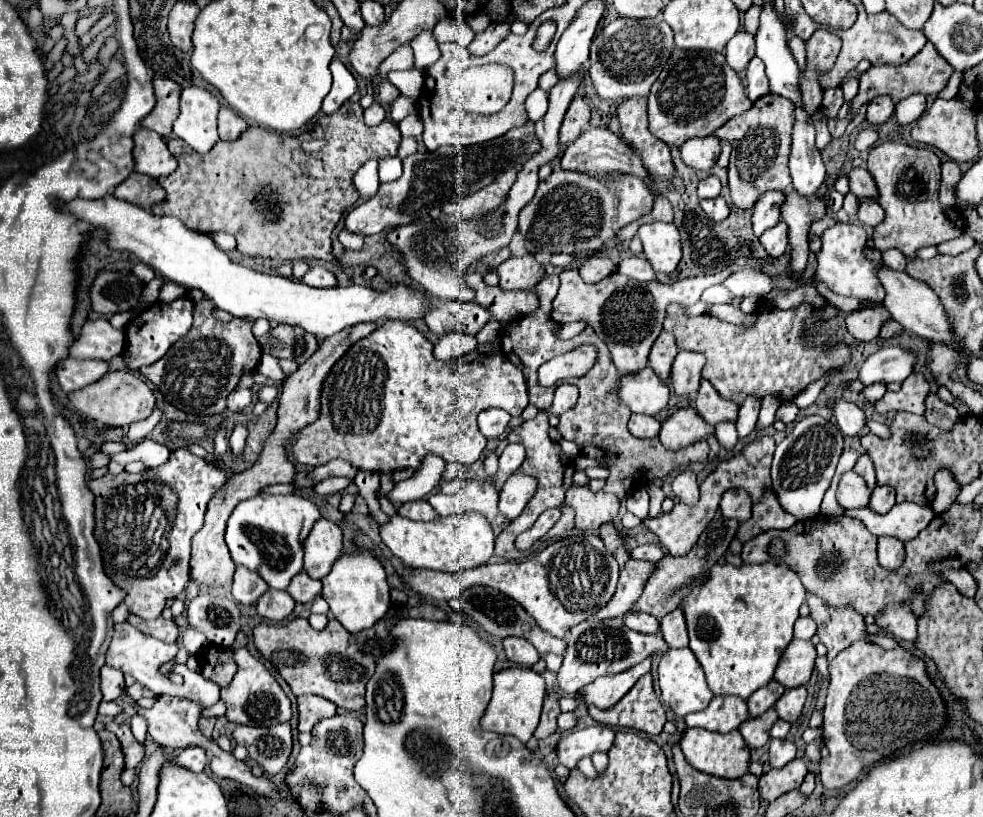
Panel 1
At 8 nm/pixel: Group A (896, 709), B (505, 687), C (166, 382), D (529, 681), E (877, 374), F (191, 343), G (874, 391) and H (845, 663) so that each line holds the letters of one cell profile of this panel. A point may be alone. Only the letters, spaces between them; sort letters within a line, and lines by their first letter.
A H
B D
C F
E
G

